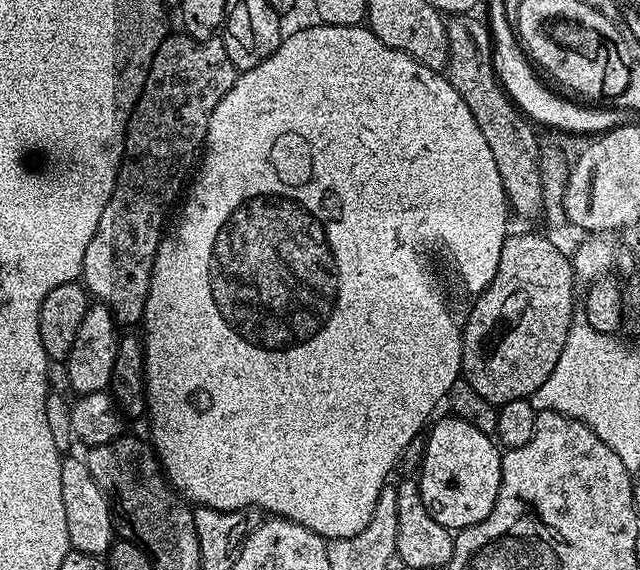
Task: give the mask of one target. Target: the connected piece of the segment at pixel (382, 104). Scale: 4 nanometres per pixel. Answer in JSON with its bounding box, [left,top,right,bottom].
[144,22,508,540]

